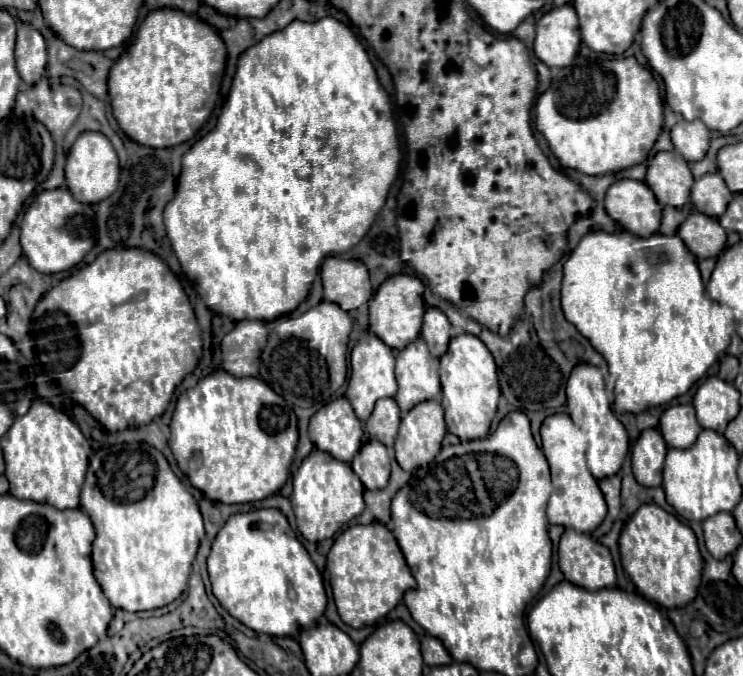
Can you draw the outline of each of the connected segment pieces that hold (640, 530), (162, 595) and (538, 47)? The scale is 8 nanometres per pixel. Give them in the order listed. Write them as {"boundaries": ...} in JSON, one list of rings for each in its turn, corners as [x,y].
{"boundaries":[[[[642,504],[630,516],[620,534],[620,554],[624,570],[644,598],[664,608],[684,606],[694,600],[702,574],[702,556],[696,536],[690,526],[682,524],[658,504]]],[[[108,446],[104,452],[98,450],[86,474],[80,508],[90,516],[96,530],[92,542],[94,576],[114,608],[128,612],[154,610],[170,604],[186,590],[200,538],[204,538],[204,522],[196,500],[172,472],[162,452],[152,446],[144,446],[144,454],[136,446]]],[[[572,4],[552,8],[536,22],[534,54],[546,66],[568,66],[580,46],[578,16]]]]}

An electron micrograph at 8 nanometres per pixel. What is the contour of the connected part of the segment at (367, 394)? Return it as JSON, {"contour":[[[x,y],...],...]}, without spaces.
{"contour":[[[368,334],[362,338],[350,352],[350,380],[346,398],[350,400],[352,408],[356,410],[356,416],[366,422],[366,418],[372,414],[376,400],[388,398],[396,394],[396,376],[394,376],[394,352],[388,348],[376,334]]]}

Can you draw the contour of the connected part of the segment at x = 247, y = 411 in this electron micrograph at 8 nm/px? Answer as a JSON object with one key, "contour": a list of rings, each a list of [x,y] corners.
{"contour":[[[216,370],[176,400],[170,448],[180,470],[206,498],[246,504],[276,494],[290,474],[298,444],[296,414],[282,396],[258,378],[236,378]]]}

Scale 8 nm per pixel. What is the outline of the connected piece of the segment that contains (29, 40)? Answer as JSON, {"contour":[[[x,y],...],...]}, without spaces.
{"contour":[[[30,24],[18,26],[16,36],[16,68],[26,84],[36,84],[46,70],[46,44],[42,34]]]}

